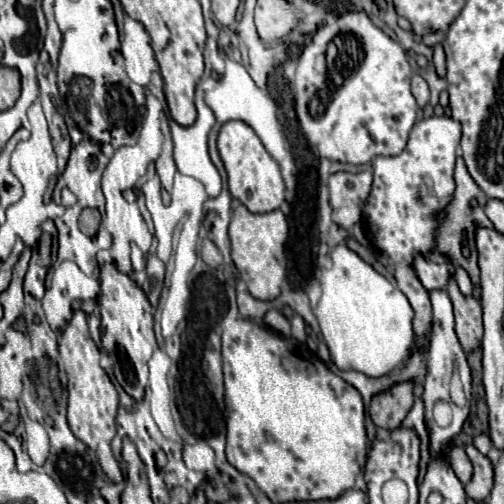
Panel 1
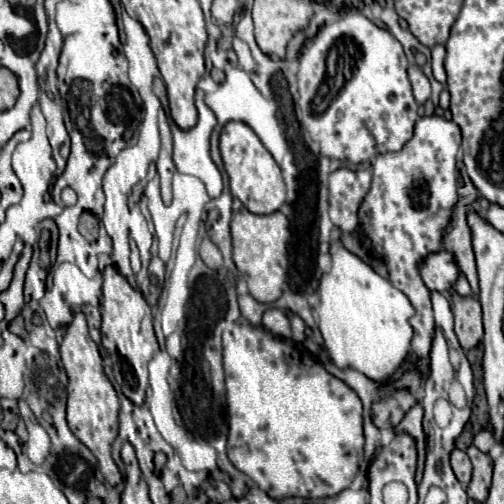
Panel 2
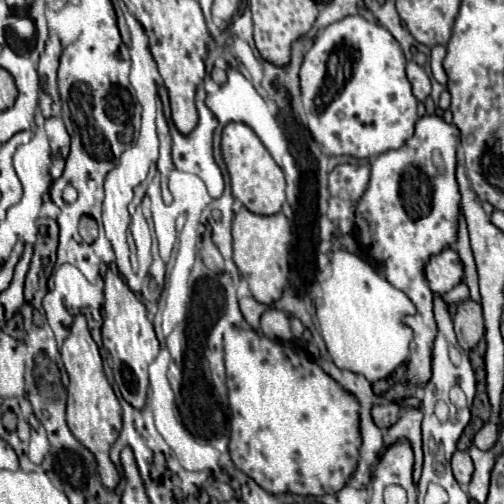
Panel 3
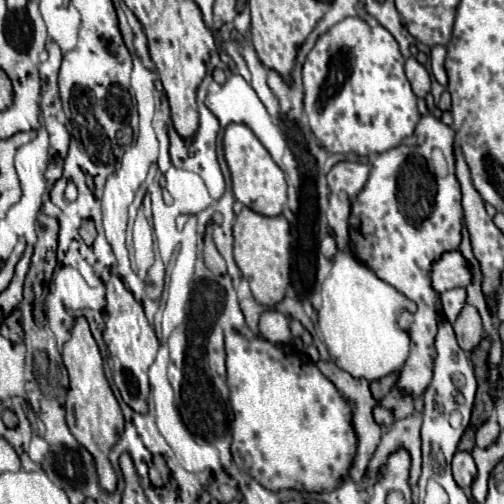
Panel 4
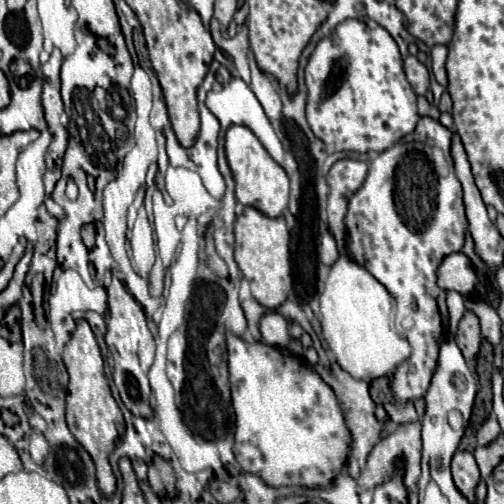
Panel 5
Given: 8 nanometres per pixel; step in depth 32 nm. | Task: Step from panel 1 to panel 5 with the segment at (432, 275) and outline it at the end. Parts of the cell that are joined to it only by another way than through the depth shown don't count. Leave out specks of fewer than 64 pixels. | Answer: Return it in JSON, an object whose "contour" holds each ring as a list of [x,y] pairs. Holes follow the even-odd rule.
{"contour":[[[462,252],[444,256],[436,270],[436,286],[440,290],[458,290],[462,294],[470,294],[476,284],[484,284],[484,278],[474,272],[468,256]]]}

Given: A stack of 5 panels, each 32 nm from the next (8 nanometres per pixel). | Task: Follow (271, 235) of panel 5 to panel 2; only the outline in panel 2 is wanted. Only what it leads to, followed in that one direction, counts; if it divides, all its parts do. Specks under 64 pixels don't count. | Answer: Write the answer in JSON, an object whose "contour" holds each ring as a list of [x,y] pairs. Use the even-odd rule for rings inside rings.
{"contour":[[[240,208],[238,212],[234,212],[230,234],[232,234],[232,258],[240,276],[246,280],[250,294],[264,304],[278,300],[288,270],[286,244],[290,238],[290,230],[286,216],[280,210],[260,216],[248,212],[246,208]]]}

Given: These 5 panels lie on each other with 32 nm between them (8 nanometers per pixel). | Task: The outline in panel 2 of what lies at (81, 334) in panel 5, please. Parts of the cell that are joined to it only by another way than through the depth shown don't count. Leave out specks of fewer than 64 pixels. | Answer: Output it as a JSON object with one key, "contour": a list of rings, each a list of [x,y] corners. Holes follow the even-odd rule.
{"contour":[[[76,312],[74,320],[68,324],[66,334],[60,342],[60,356],[62,356],[64,370],[68,374],[68,426],[74,432],[74,436],[94,452],[106,482],[118,484],[122,480],[122,474],[116,462],[112,460],[110,444],[118,434],[120,402],[118,402],[114,386],[104,374],[98,346],[88,336],[86,318],[82,312]]]}

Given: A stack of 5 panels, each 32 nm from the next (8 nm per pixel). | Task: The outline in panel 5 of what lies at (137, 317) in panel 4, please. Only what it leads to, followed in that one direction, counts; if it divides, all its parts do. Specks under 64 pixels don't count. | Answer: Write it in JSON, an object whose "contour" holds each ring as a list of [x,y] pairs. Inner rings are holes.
{"contour":[[[112,278],[110,286],[106,288],[108,292],[108,316],[106,316],[106,346],[112,352],[114,358],[114,384],[120,392],[122,402],[126,404],[126,408],[136,414],[136,416],[150,416],[152,408],[150,408],[150,386],[148,386],[148,370],[154,362],[154,354],[156,354],[156,342],[154,336],[148,328],[146,316],[142,306],[132,298],[132,294],[126,290],[126,286],[118,280]]]}

